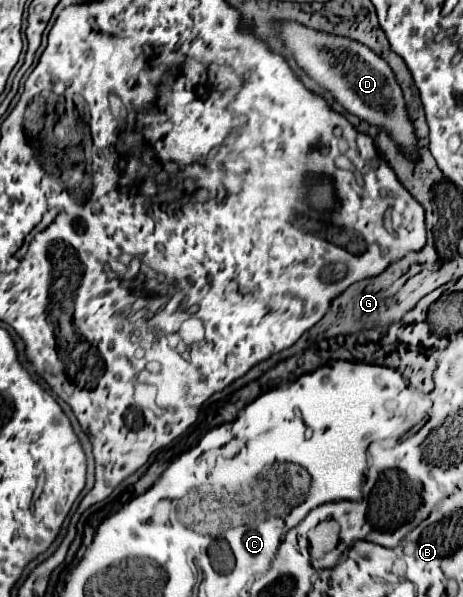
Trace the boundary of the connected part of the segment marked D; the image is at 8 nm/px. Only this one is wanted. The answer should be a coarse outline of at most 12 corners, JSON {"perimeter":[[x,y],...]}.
{"perimeter":[[280,30],[298,66],[414,156],[390,66],[360,42]]}

